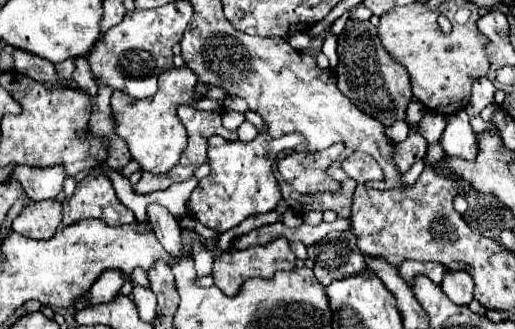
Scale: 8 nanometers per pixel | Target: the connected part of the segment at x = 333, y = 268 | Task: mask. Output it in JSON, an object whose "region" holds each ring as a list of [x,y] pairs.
{"region":[[[329,232],[319,244],[311,244],[309,260],[315,264],[313,272],[321,286],[329,286],[333,280],[361,274],[367,264],[365,256],[357,248],[355,236],[345,232]]]}

